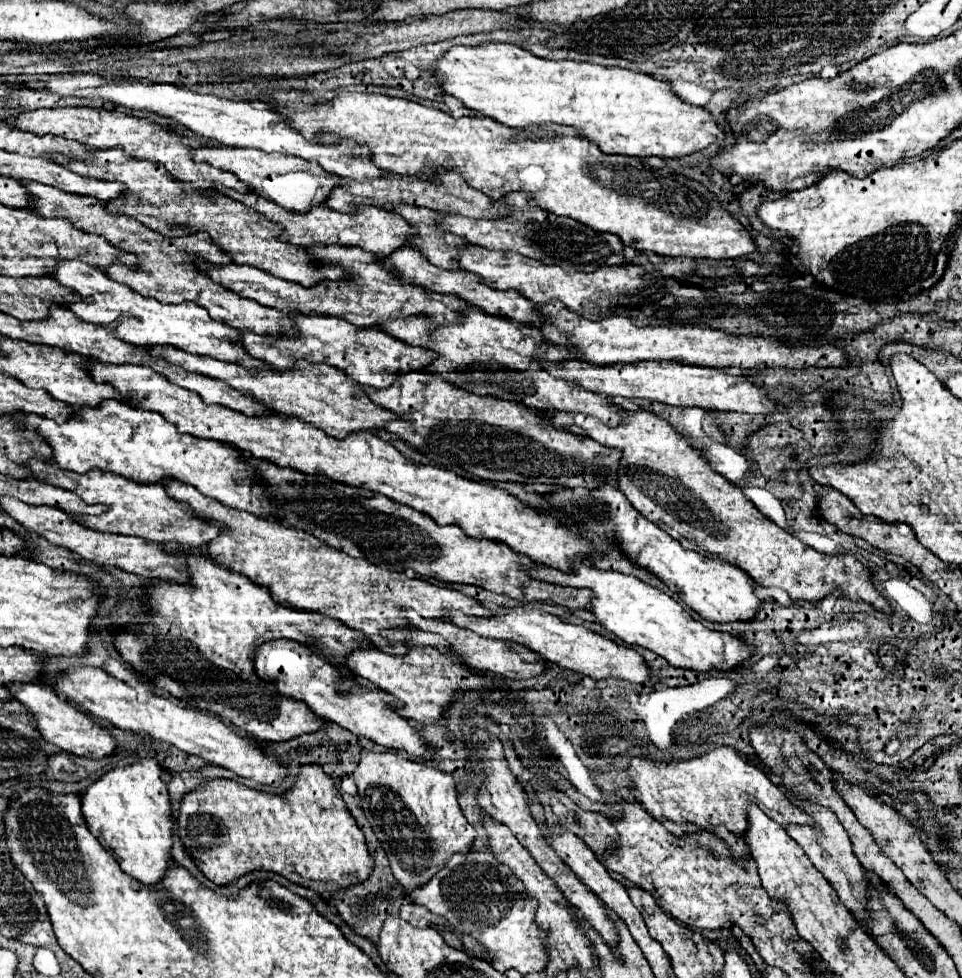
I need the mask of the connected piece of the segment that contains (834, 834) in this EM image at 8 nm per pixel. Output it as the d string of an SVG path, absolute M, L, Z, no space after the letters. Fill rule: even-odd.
M793 798L793 802L803 808L813 820L815 826L789 826L787 834L807 852L809 860L813 862L813 866L831 882L831 886L835 888L835 892L839 894L841 902L851 910L851 914L859 920L859 924L865 926L869 912L863 908L865 906L865 884L863 884L863 866L861 862L855 858L853 854L852 844L849 844L849 836L843 830L843 826L839 824L839 820L835 818L835 814L823 806L817 806L813 802L803 802Z

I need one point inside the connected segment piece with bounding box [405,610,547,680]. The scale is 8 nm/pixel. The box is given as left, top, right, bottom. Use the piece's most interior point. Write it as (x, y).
(506, 659)

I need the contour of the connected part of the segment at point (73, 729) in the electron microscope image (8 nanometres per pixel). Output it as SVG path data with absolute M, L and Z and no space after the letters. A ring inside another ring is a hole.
M9 684L7 686L11 690L11 694L33 712L37 724L39 724L39 732L41 736L55 744L57 748L75 754L75 756L83 756L83 758L105 758L111 754L119 752L119 746L115 742L115 738L109 734L109 730L105 730L103 726L95 724L85 712L81 712L79 708L75 708L71 702L59 698L53 688L49 688L47 684Z

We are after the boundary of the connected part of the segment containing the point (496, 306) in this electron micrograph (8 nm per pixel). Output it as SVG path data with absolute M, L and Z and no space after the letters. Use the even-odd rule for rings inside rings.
M399 248L395 250L391 256L385 258L385 270L395 270L399 272L403 282L411 282L411 284L419 284L431 292L439 292L439 294L455 294L459 298L463 298L465 302L481 308L487 314L493 316L503 316L503 318L511 318L517 320L521 324L531 324L535 322L535 318L539 318L539 314L535 314L535 304L527 298L523 298L523 294L511 290L511 292L501 292L495 290L491 286L487 286L485 282L479 282L479 278L475 278L475 274L467 274L465 270L459 272L451 272L451 270L443 270L433 266L431 262L427 262L427 258L415 250L415 248Z

